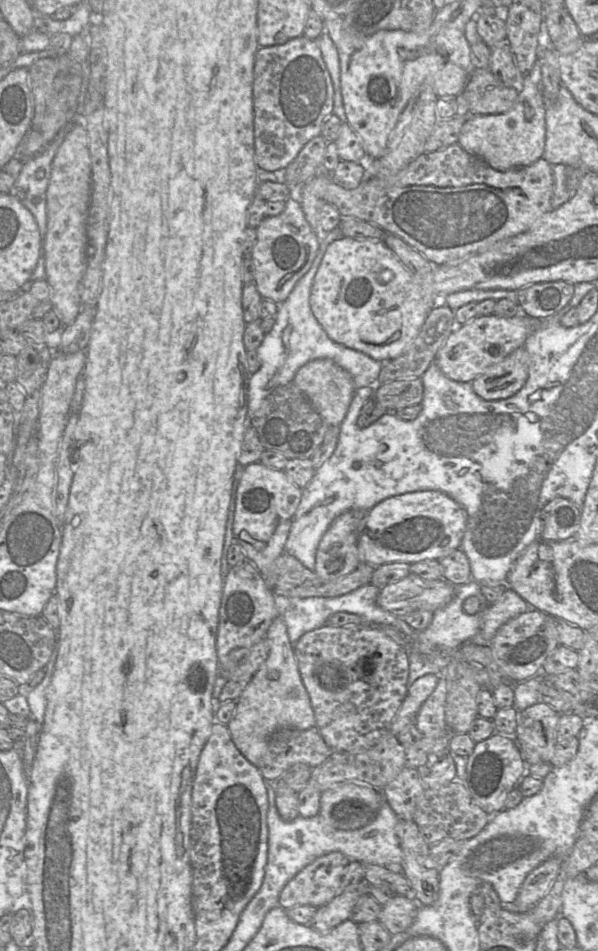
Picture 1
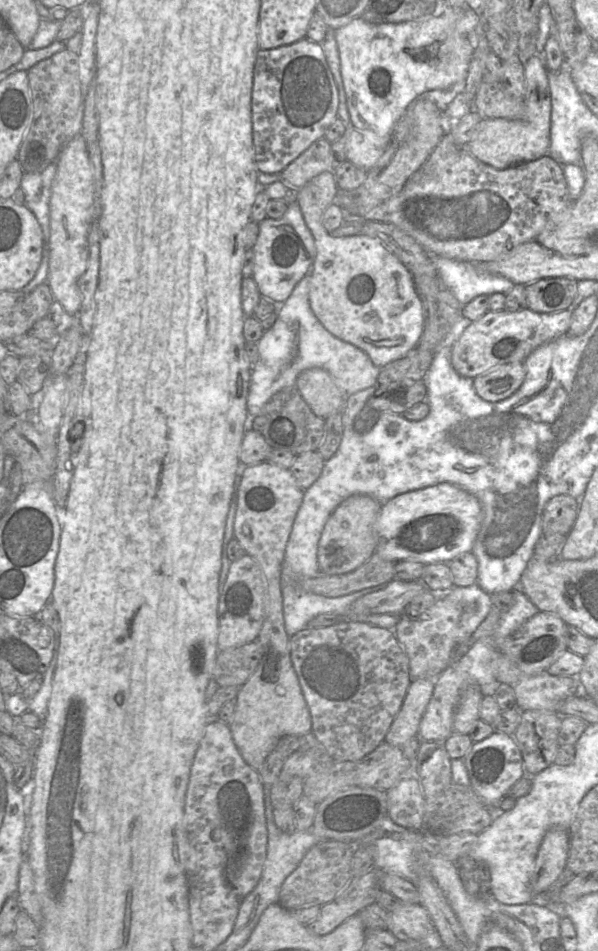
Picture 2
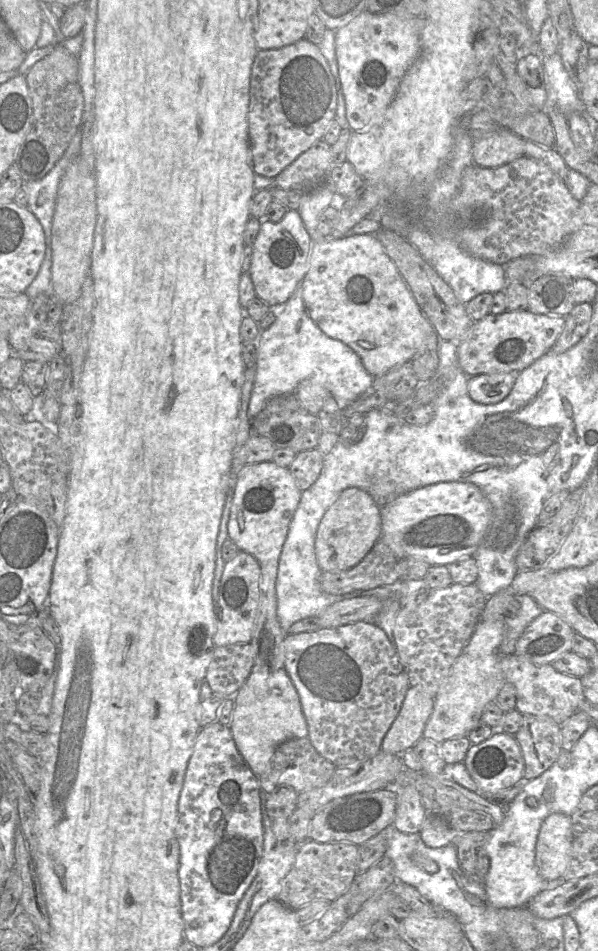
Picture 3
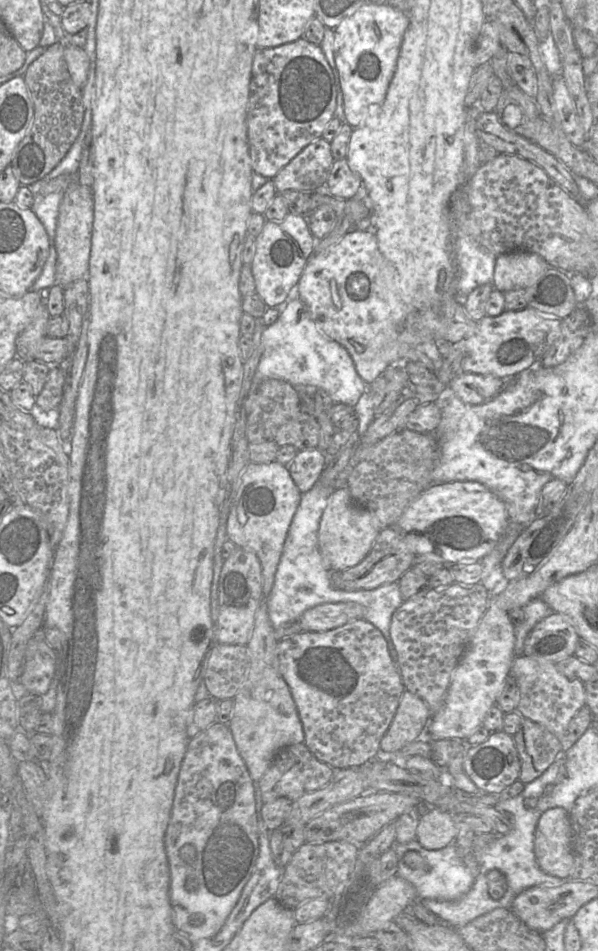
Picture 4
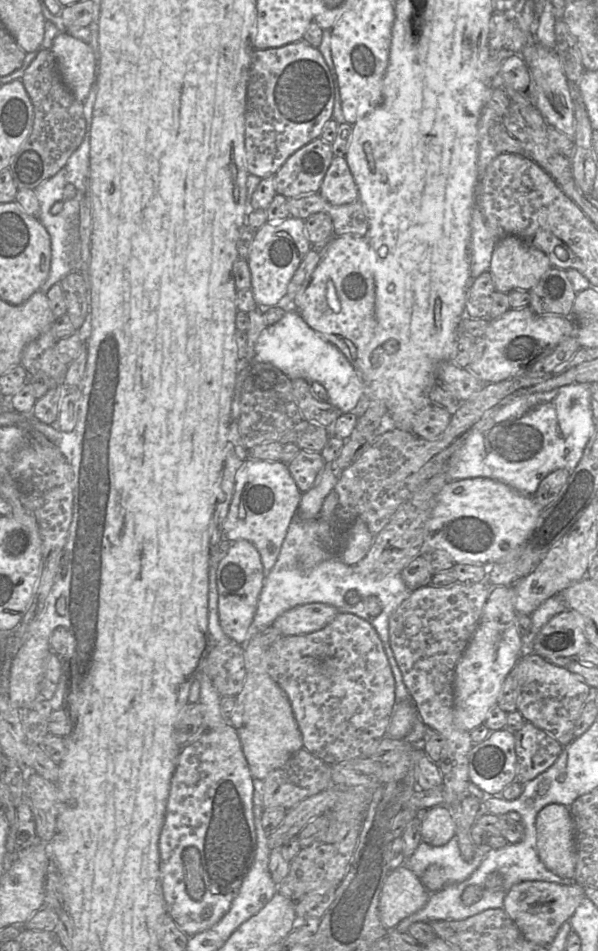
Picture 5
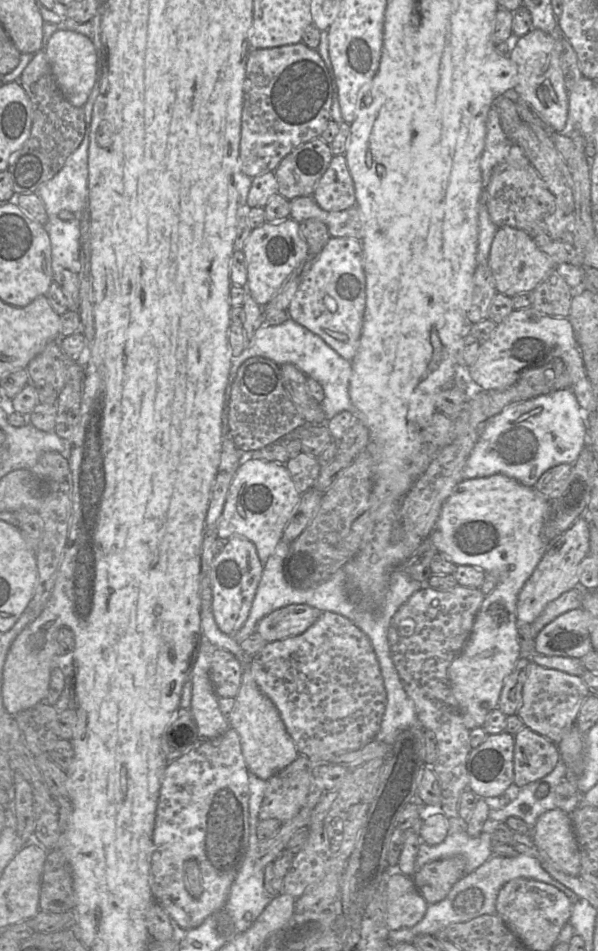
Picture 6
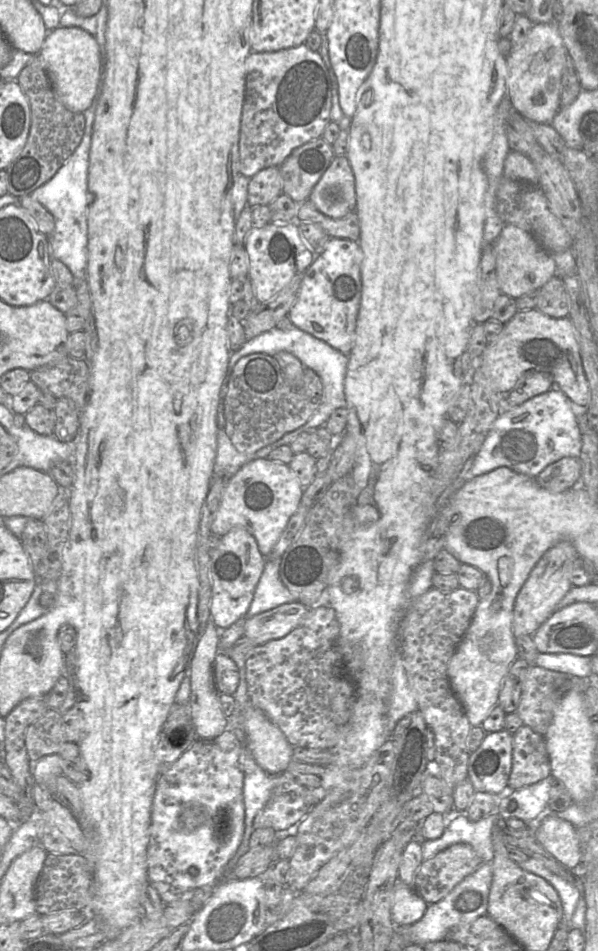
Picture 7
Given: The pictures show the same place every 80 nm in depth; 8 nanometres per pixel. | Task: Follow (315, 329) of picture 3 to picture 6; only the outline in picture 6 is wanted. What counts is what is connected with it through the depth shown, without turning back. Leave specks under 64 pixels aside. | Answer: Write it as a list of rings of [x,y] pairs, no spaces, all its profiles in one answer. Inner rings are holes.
[[[289,318],[276,326],[264,324],[255,335],[248,340],[246,348],[238,356],[232,357],[229,374],[230,382],[234,382],[238,369],[247,359],[255,356],[265,357],[278,365],[291,363],[298,367],[307,377],[314,378],[323,387],[324,399],[321,402],[326,420],[332,419],[336,414],[351,410],[352,403],[349,395],[352,363],[343,358],[331,348],[321,337],[312,333],[304,326]]]

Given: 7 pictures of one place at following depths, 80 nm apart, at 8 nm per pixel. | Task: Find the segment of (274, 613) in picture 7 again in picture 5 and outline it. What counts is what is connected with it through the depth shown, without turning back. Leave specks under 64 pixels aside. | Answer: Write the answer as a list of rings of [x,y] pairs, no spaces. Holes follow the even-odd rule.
[[[327,604],[299,605],[281,614],[272,627],[282,636],[306,635],[324,628],[338,613],[335,607]]]

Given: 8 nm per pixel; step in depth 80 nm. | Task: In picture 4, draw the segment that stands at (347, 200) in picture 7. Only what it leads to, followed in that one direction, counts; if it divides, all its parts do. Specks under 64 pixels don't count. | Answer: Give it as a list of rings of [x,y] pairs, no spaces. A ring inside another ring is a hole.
[[[346,158],[334,160],[325,189],[334,197],[353,198],[362,188],[360,177],[353,172]]]

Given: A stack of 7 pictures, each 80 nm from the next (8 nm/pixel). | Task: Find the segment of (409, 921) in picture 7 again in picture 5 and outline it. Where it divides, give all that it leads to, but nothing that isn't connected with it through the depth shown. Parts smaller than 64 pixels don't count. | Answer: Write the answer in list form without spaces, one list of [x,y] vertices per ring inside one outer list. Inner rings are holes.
[[[405,865],[386,877],[379,899],[380,921],[386,930],[423,908],[430,893]]]

